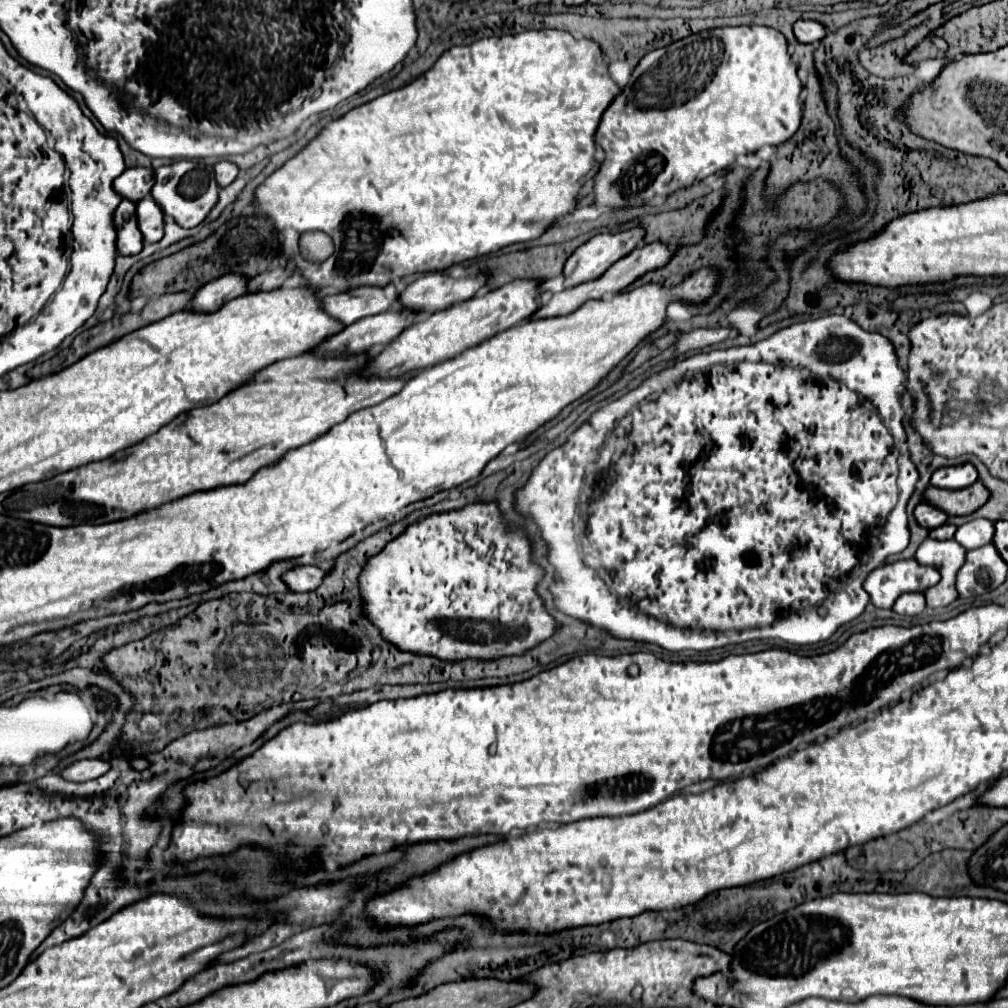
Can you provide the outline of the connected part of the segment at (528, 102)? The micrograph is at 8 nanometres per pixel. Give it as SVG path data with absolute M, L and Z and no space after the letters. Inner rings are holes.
M525 30L511 36L481 38L467 46L453 46L439 56L433 68L423 72L411 84L399 90L391 90L363 106L353 108L343 118L329 122L295 158L285 162L257 188L255 214L265 214L273 220L277 232L283 236L283 254L295 262L297 270L301 270L301 274L307 278L307 284L313 288L345 292L357 286L385 286L393 276L401 278L415 272L445 270L463 260L495 252L507 244L535 240L561 216L567 216L575 208L581 190L579 180L587 176L595 166L593 154L597 126L603 112L607 110L607 106L611 106L617 94L621 94L621 88L611 80L599 44L587 38L577 40L569 32ZM307 230L323 230L331 236L331 240L335 242L335 252L327 260L307 264L307 260L301 258L299 236Z

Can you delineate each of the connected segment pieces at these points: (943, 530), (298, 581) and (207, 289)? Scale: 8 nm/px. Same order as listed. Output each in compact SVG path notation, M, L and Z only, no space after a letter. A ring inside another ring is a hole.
M943 524L943 526L939 526L939 528L933 528L931 532L929 532L929 538L935 538L935 540L949 540L949 538L953 538L953 534L955 534L955 526L953 524Z
M295 566L287 570L281 580L291 592L311 592L323 582L325 572L315 566Z
M225 274L211 284L199 288L193 296L193 310L207 310L215 312L225 302L247 294L247 276L243 274Z

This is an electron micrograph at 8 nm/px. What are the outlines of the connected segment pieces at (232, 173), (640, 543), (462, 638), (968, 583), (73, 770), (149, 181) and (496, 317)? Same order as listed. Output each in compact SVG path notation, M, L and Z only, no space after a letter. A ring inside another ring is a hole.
M223 160L223 162L215 164L215 178L217 178L217 182L221 184L221 188L229 186L229 184L237 178L237 174L239 174L239 168L237 168L233 162Z
M829 314L783 328L753 346L713 350L709 354L677 360L629 394L604 404L589 422L571 434L567 444L551 450L541 460L529 482L517 492L517 510L537 522L543 538L549 542L551 552L547 560L557 570L557 582L551 586L557 598L555 606L569 616L607 630L615 638L655 642L671 652L708 651L755 639L779 639L799 646L827 640L841 624L857 618L865 610L869 602L861 586L865 576L883 564L887 556L903 552L909 544L906 506L911 496L899 496L895 484L899 474L895 464L899 446L895 438L905 434L907 441L899 394L905 390L907 377L904 373L897 366L897 356L885 336L865 332L845 316ZM821 606L825 606L825 614L819 612Z
M473 502L473 504L467 504L459 510L429 514L427 518L421 518L421 520L409 524L403 534L393 538L389 544L385 544L385 548L381 552L371 556L367 560L367 564L363 566L363 572L359 574L361 610L363 610L363 616L379 630L381 638L385 642L393 644L401 652L411 652L411 654L419 654L419 656L433 656L441 662L463 662L463 660L489 662L489 660L499 660L499 658L507 658L507 656L523 656L525 652L533 650L541 642L549 640L557 632L557 628L561 626L545 610L545 604L543 604L541 596L537 594L537 584L541 582L543 576L545 576L545 570L539 564L535 564L531 558L531 540L527 538L525 530L505 522L503 512L499 510L497 502Z
M987 544L977 550L969 550L965 564L957 572L957 592L963 598L977 596L989 590L995 590L1003 584L1007 574L1007 564L999 560L993 544Z
M77 760L61 770L61 776L69 782L87 782L103 776L109 770L109 762L105 760Z
M127 168L115 182L113 182L113 188L127 200L133 200L133 202L139 202L143 200L151 188L155 184L155 176L153 176L153 170L151 168Z
M513 280L483 296L475 296L451 308L433 312L411 324L405 332L397 336L397 340L393 340L377 356L373 356L365 374L375 372L383 378L391 378L401 376L407 370L429 368L439 362L445 362L447 358L455 358L463 350L477 346L479 342L495 336L497 332L503 332L531 318L537 312L539 296L541 296L541 280Z

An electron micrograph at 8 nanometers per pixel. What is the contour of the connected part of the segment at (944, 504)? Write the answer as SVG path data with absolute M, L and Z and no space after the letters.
M979 482L963 490L941 490L941 488L929 486L923 494L923 500L943 510L949 516L965 516L975 512L987 502L987 490Z

